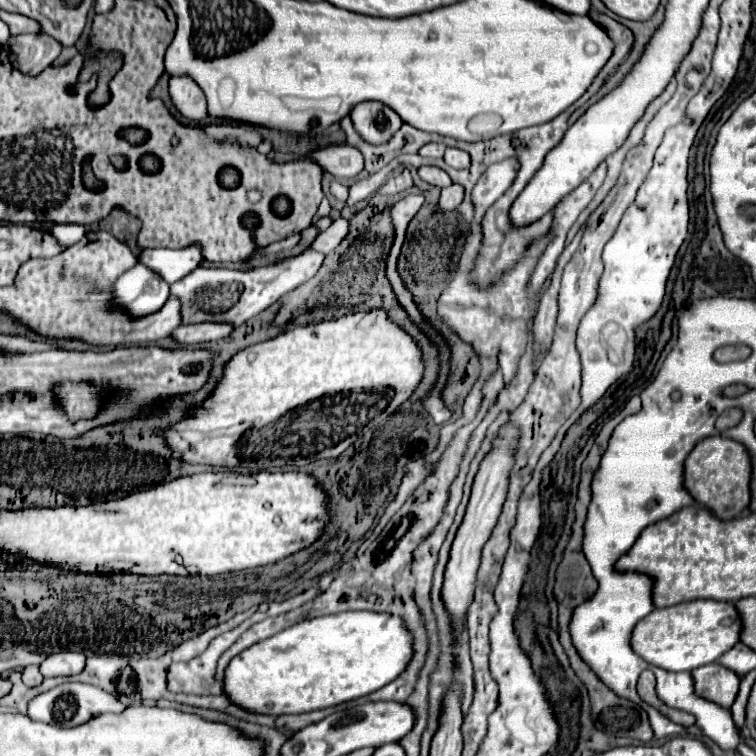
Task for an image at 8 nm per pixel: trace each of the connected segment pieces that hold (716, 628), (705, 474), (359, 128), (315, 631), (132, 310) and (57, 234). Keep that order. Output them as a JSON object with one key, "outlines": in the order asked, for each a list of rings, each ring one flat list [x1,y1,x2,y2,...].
{"outlines":[[[694,600,670,608,652,610,632,630,632,650,648,664,660,666,668,672,694,670,704,664,716,662,726,650,740,640,740,618,732,602]],[[708,436,700,440,684,462,684,488,688,494,712,510,718,520,732,520,750,502,750,456,746,448,724,436]],[[362,102,350,112,356,132,368,144,386,144,402,126,402,118,382,102]],[[340,612,298,622,234,656,224,670,224,694,254,714,304,714,368,696,392,682,412,658,412,636,398,616]],[[136,264,132,270,116,278,112,286,112,306,122,308,128,316,140,318,150,312,158,312,168,300,168,284,144,264]],[[58,224,58,226,52,226,50,232,62,248,70,248,72,244,76,244,86,234,84,226,76,226,76,224]]]}

